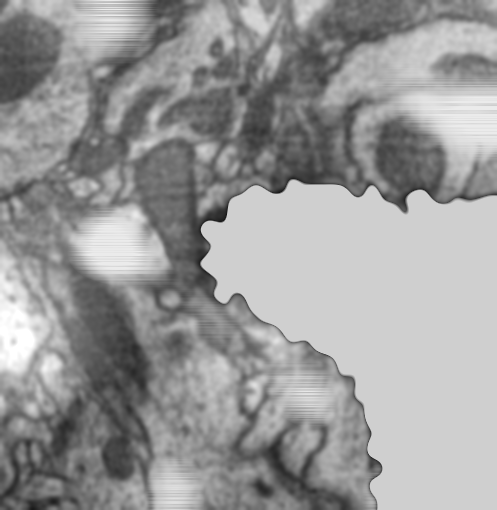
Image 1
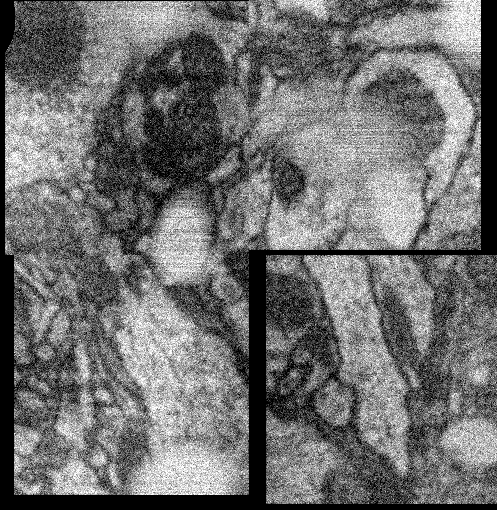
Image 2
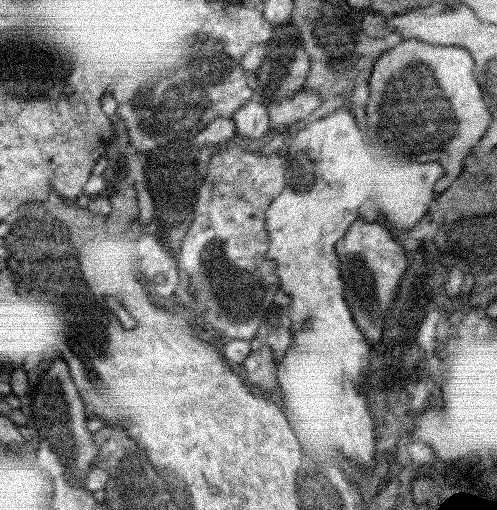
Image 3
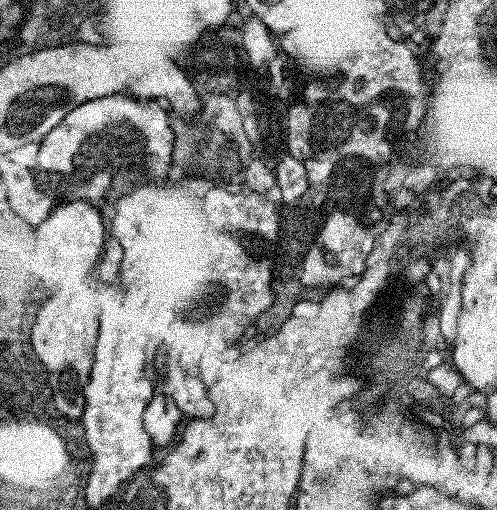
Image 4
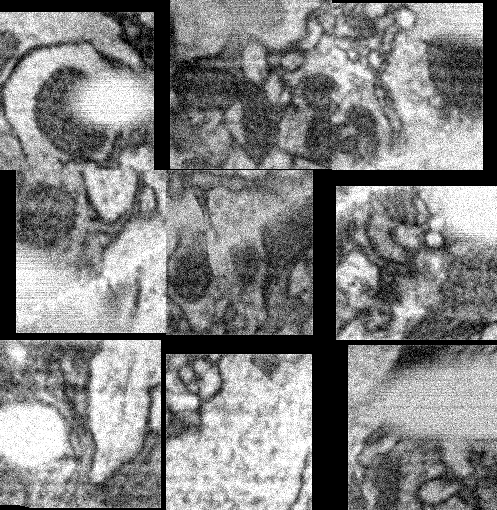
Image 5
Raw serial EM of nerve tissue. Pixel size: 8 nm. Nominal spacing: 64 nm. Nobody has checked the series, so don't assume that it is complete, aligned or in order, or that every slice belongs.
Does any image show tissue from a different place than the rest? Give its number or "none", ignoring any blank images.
none

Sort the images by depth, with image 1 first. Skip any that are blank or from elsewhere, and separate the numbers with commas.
1, 4, 5, 2, 3

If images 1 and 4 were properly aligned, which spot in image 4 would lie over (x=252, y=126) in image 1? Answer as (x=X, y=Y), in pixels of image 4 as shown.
(x=279, y=146)

